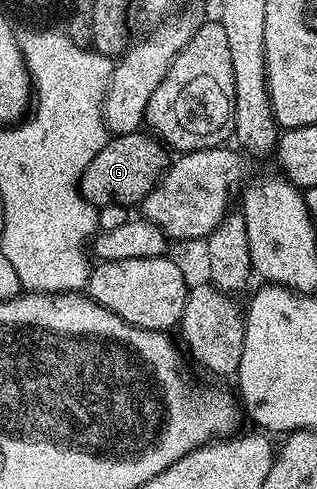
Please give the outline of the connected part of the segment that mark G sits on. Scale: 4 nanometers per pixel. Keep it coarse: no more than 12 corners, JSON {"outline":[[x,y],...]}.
{"outline":[[143,129],[108,138],[79,179],[83,199],[134,208],[167,170]]}

